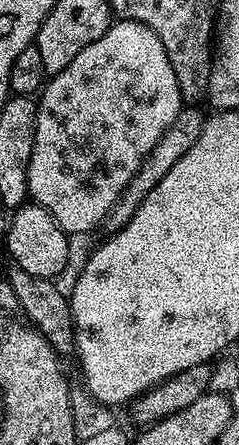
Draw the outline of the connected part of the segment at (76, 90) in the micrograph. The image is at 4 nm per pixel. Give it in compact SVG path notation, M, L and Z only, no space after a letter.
M121 19L115 20L111 24L110 30L104 35L100 35L100 39L96 39L96 43L88 43L88 47L84 47L84 51L80 51L76 55L76 59L72 59L72 63L68 63L68 67L64 67L64 71L53 74L41 90L36 104L38 106L36 139L32 147L32 159L28 163L30 197L33 204L47 209L54 216L60 228L68 235L90 233L97 225L101 226L105 222L106 216L118 202L119 195L125 191L126 185L136 175L139 167L144 163L144 159L152 151L152 147L156 147L156 143L160 143L164 131L168 131L168 127L172 127L172 123L178 118L178 113L184 107L180 87L176 83L176 71L172 71L172 63L168 63L168 51L164 51L164 43L160 43L156 31L135 21Z

